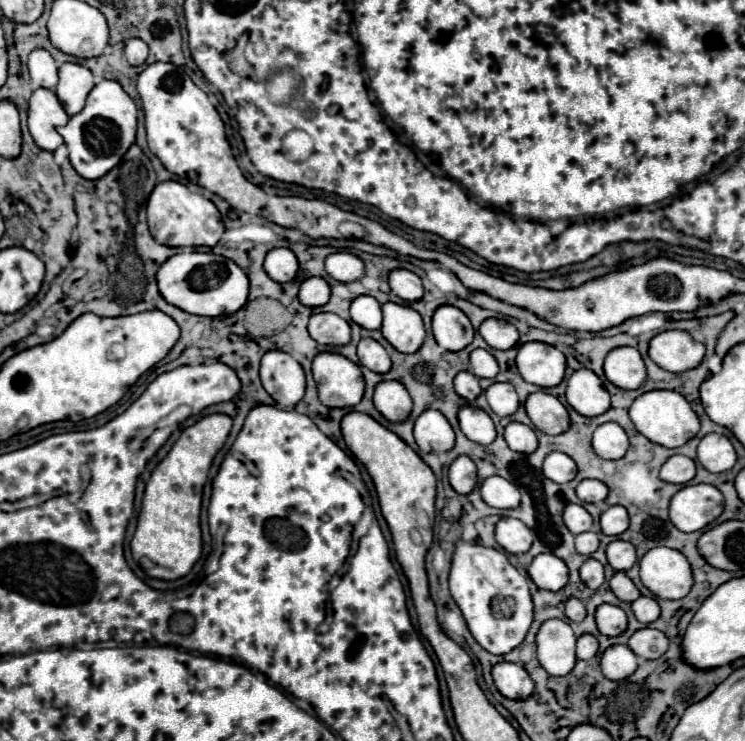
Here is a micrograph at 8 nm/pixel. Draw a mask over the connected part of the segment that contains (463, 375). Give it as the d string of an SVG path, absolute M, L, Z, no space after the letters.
M461 371L457 377L455 377L455 391L457 395L461 395L465 401L475 401L481 393L481 387L479 387L479 381L475 375L471 375L469 371Z

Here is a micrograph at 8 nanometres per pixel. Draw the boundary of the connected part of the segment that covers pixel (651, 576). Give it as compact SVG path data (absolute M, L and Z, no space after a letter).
M655 547L641 561L643 585L661 599L683 599L693 587L689 561L669 547Z

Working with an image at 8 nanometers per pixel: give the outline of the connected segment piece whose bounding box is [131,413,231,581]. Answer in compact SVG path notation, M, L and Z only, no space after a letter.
M213 413L187 427L171 451L151 473L145 487L143 507L137 519L137 531L131 539L133 559L143 567L149 577L173 581L191 571L201 557L201 495L213 457L223 447L231 431L231 419L223 413Z

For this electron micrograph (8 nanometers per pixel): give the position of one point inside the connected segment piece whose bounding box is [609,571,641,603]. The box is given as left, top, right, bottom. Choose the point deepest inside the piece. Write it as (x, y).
(621, 585)

